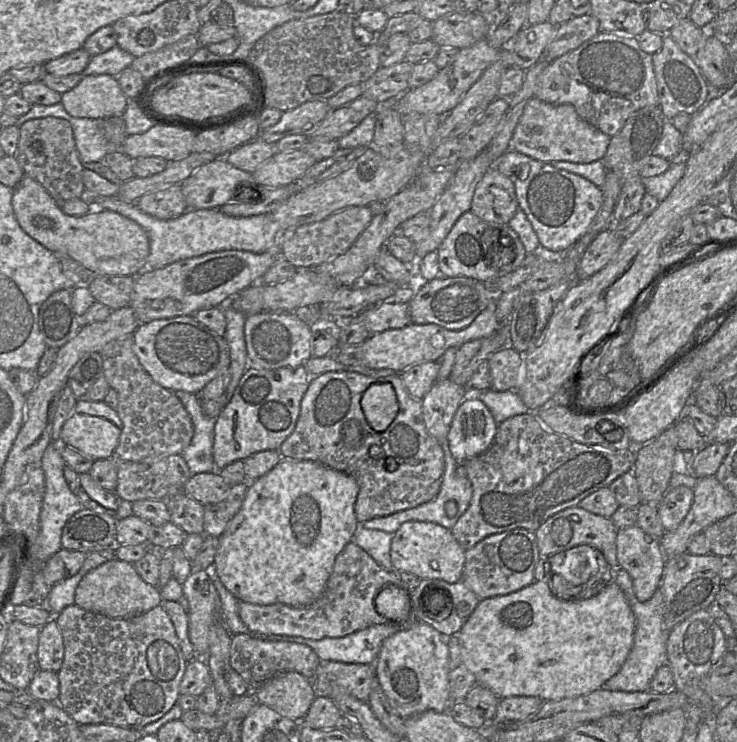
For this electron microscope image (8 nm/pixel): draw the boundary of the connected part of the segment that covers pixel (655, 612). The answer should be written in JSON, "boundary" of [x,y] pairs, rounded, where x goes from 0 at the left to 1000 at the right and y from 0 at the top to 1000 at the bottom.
{"boundary":[[[837,765],[833,770],[832,783],[845,796],[860,826],[860,865],[841,903],[825,915],[815,927],[847,933],[878,931],[882,929],[882,919],[891,902],[905,894],[904,867],[909,850],[905,850],[900,841],[900,801],[894,790],[881,809],[868,811],[860,799],[859,786],[853,774],[844,765]]]}

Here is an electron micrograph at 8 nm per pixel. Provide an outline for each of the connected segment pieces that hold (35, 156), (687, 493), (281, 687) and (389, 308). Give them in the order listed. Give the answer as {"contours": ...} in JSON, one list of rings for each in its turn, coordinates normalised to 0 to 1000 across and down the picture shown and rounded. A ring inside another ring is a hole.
{"contours":[[[[65,156],[35,163],[26,174],[27,185],[19,212],[34,236],[53,245],[79,276],[110,267],[115,256],[113,220],[103,201],[96,167],[88,160]]],[[[932,655],[905,658],[905,663],[893,678],[896,704],[902,716],[910,716],[929,698],[940,677],[940,659]]],[[[399,904],[376,908],[345,931],[351,949],[407,973],[430,939],[425,918]]],[[[524,404],[490,422],[502,451],[525,443],[547,442],[558,435],[554,408]]]]}

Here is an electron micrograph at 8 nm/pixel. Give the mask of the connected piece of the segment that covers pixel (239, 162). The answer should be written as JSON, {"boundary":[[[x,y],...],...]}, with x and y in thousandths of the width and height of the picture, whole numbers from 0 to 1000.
{"boundary":[[[345,187],[315,202],[304,213],[320,226],[343,233],[355,220],[374,206],[374,193]]]}

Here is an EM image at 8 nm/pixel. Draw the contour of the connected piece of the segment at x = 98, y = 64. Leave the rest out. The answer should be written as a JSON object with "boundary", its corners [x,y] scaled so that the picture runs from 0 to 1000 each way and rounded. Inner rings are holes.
{"boundary":[[[157,61],[141,71],[125,75],[111,100],[159,104],[168,93],[176,90],[183,78]]]}

